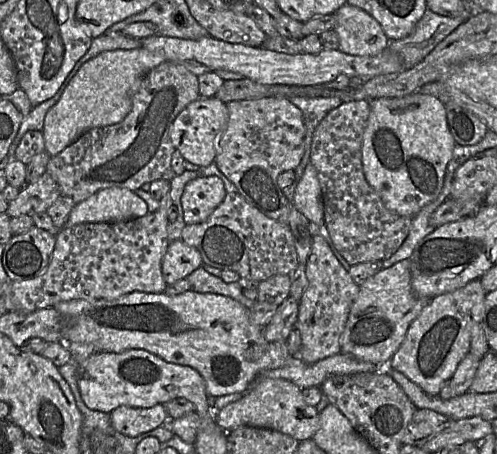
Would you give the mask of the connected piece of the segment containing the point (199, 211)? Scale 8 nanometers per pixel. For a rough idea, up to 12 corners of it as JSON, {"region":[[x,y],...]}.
{"region":[[199,176],[181,197],[186,224],[208,219],[227,191],[217,176]]}

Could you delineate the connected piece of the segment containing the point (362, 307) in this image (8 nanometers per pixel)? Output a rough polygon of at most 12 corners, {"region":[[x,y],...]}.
{"region":[[410,259],[359,287],[341,353],[389,365],[430,299]]}

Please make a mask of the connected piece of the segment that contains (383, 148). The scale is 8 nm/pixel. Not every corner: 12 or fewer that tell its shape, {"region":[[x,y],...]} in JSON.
{"region":[[370,101],[363,172],[413,218],[441,192],[455,145],[445,105]]}

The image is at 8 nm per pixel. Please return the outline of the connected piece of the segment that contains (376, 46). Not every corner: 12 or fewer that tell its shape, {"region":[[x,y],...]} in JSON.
{"region":[[366,11],[334,12],[338,49],[376,55],[390,39]]}

